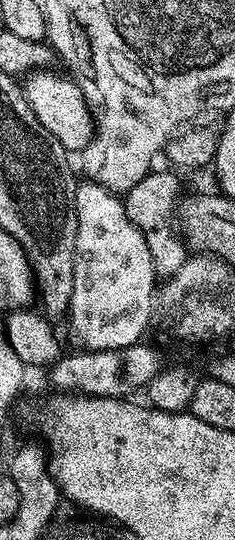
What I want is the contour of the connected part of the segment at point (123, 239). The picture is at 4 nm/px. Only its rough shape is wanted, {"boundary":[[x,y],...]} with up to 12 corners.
{"boundary":[[79,183],[68,321],[83,349],[131,348],[154,255],[121,195]]}

